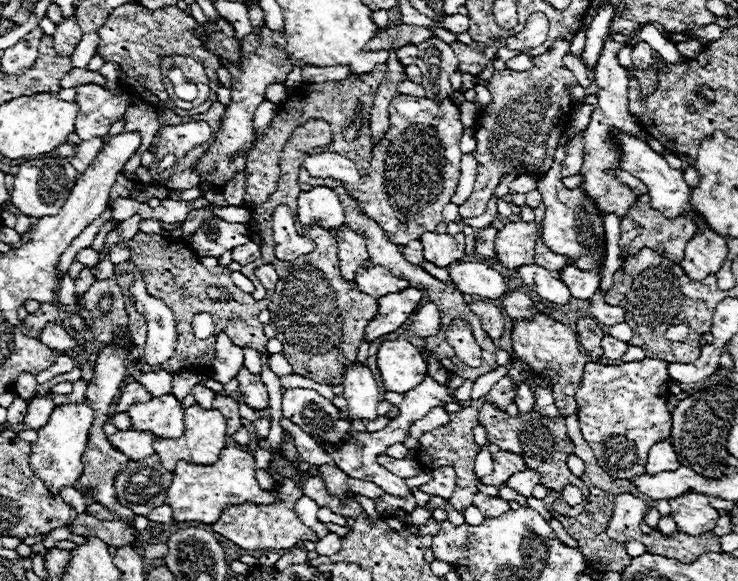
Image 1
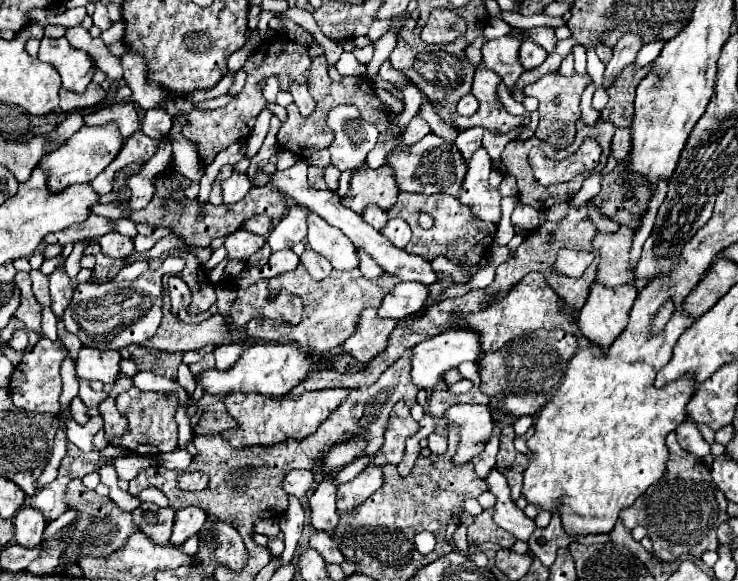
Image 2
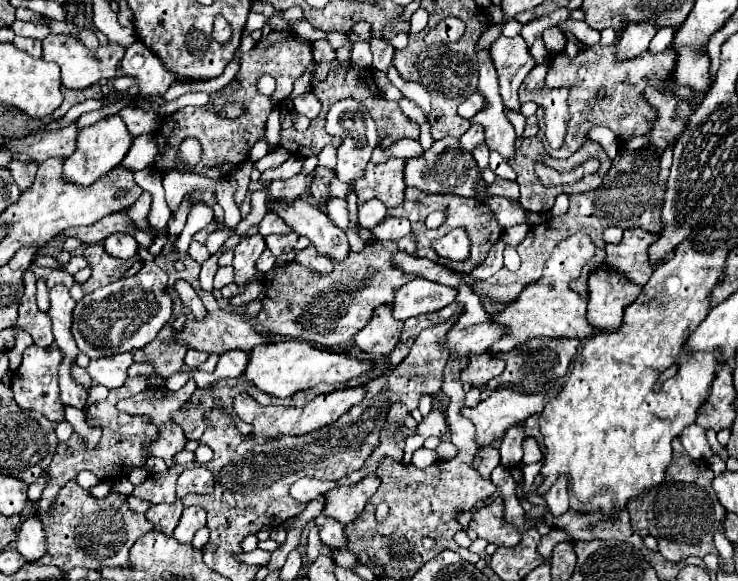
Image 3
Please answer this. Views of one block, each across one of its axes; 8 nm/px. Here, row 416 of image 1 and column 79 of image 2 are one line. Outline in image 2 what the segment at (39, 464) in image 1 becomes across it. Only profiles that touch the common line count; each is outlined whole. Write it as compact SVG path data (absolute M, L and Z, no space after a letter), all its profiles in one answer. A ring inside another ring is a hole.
M42 38L40 54L42 62L52 64L62 76L62 86L70 92L84 92L94 76L94 60L88 52L76 50L62 38Z

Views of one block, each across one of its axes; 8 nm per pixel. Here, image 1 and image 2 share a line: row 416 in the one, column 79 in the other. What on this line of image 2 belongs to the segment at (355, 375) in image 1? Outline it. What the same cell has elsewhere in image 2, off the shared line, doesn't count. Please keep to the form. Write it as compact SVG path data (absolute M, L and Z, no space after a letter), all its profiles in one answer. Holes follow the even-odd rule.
M82 348L76 362L76 376L84 380L100 380L102 384L112 384L118 378L120 362L122 362L120 352Z

